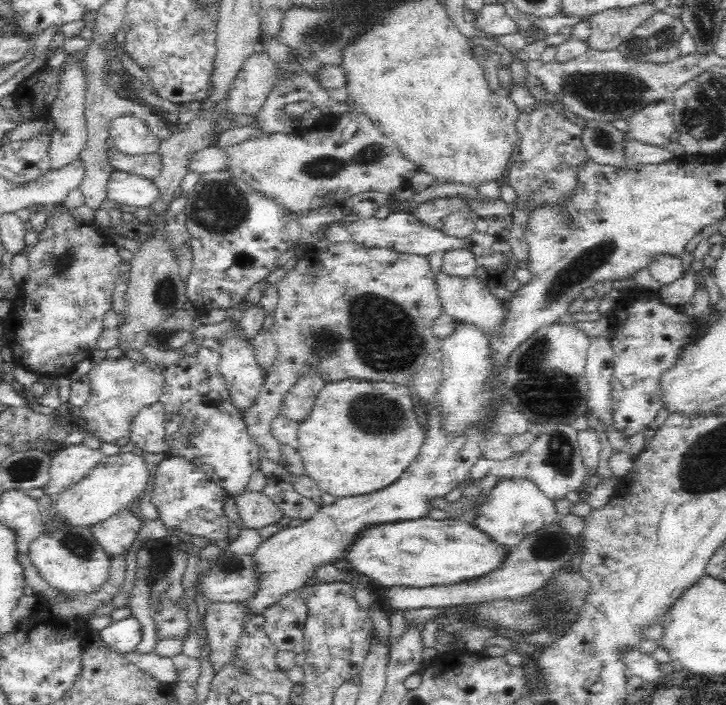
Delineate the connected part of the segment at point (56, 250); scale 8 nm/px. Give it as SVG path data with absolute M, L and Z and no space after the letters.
M65 200L50 204L46 226L34 247L24 250L30 270L21 284L21 292L12 304L11 314L3 320L3 341L21 366L39 376L63 377L87 359L83 351L96 349L105 327L104 314L111 310L116 279L121 274L118 248L110 237L93 223L78 222Z

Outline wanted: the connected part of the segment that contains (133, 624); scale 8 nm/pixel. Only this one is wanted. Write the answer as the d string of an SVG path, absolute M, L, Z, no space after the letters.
M124 618L100 630L100 636L114 651L131 653L137 650L136 646L142 640L141 625L136 618Z

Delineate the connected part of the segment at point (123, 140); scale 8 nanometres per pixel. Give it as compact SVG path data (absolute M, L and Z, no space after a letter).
M123 115L112 120L109 137L121 154L132 156L153 154L159 151L161 141L148 131L143 120Z

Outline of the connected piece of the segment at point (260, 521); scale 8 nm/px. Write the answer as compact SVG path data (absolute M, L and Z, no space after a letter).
M244 491L237 495L236 511L244 522L244 527L249 529L264 528L269 524L278 523L284 517L284 513L270 501L270 498L260 492Z

